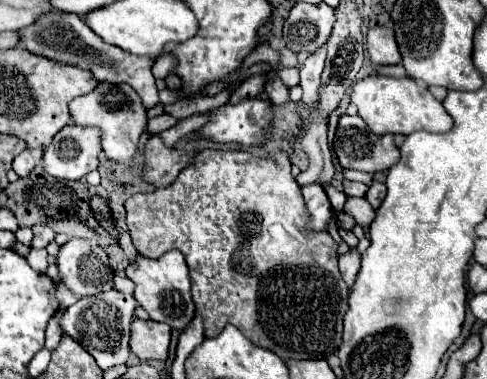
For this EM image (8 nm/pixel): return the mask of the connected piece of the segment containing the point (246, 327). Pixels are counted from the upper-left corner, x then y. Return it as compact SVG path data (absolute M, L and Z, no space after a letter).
M205 148L199 152L195 162L181 170L177 180L165 188L157 188L151 194L133 194L127 200L127 228L131 234L131 240L139 254L147 258L159 258L161 254L169 250L179 250L185 256L185 262L189 266L189 276L191 276L191 292L195 306L203 318L205 326L205 338L215 338L225 324L237 326L245 338L249 338L253 344L273 350L277 356L283 360L295 358L295 360L325 360L329 354L335 354L341 346L341 336L343 336L343 316L347 312L347 296L349 290L345 282L341 280L341 272L337 268L337 244L331 240L329 232L319 232L313 234L313 230L307 230L307 210L303 206L303 196L301 188L291 176L291 162L289 154L283 150L277 150L277 154L271 156L253 156L251 152L245 150L215 150L215 148Z

